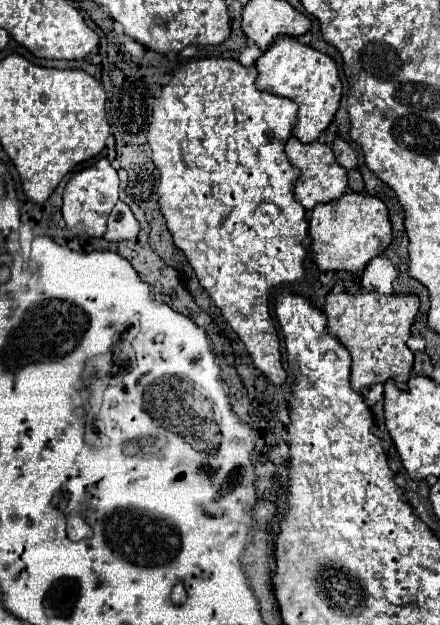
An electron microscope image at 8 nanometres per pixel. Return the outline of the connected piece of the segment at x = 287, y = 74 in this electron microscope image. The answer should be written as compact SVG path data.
M277 38L275 44L255 62L255 66L259 70L257 78L259 90L279 94L299 104L299 116L293 134L303 144L315 142L321 136L321 132L333 122L341 102L343 86L337 74L335 60L329 58L327 54L317 52L311 46L301 44L297 38Z

